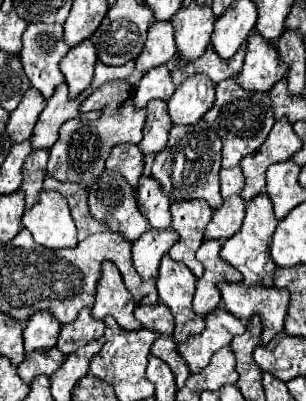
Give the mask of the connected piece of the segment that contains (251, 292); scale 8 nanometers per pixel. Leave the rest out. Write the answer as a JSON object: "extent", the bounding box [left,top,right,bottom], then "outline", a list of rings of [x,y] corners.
{"extent":[220,284,290,346],"outline":[[[226,284],[220,286],[224,308],[236,318],[248,322],[252,316],[262,320],[262,346],[284,330],[284,320],[290,304],[290,294],[278,288]]]}

